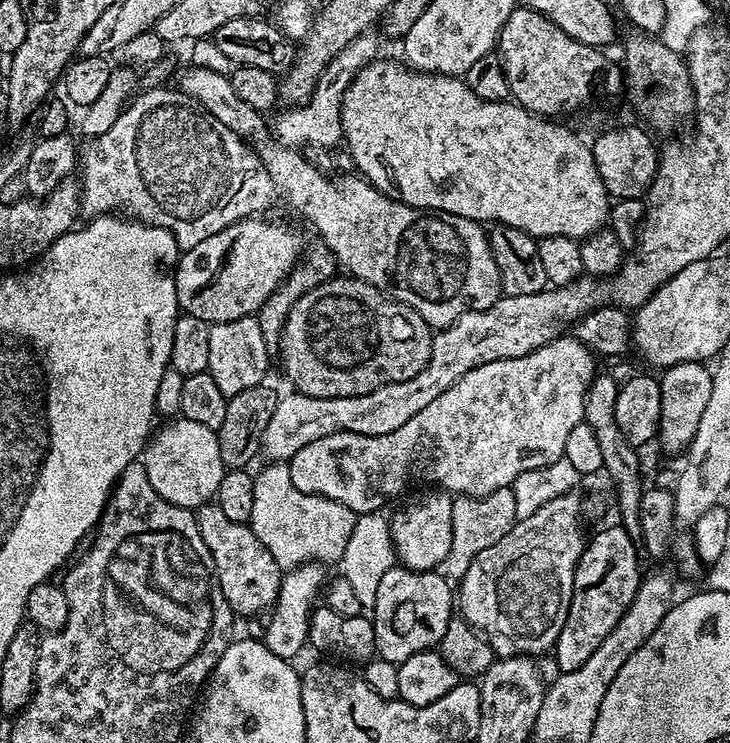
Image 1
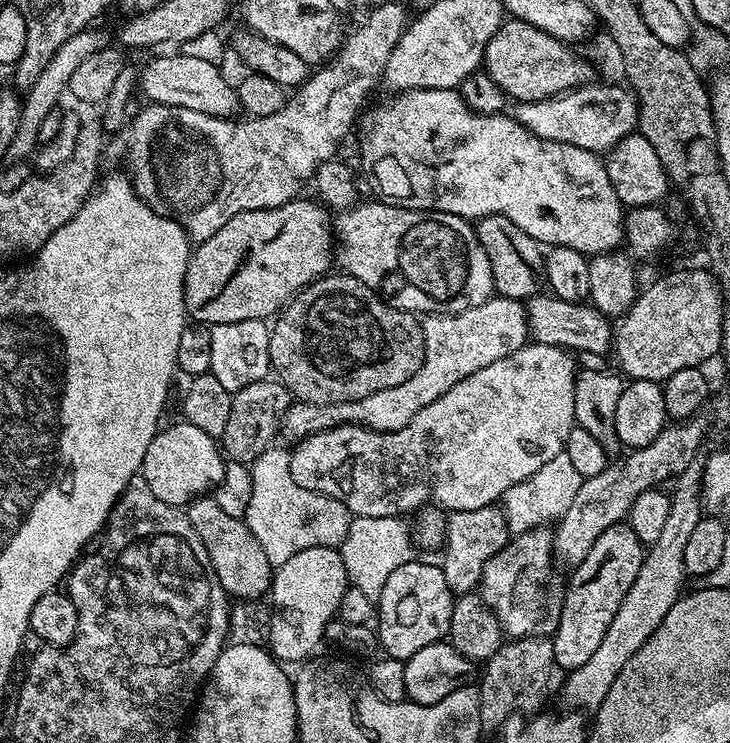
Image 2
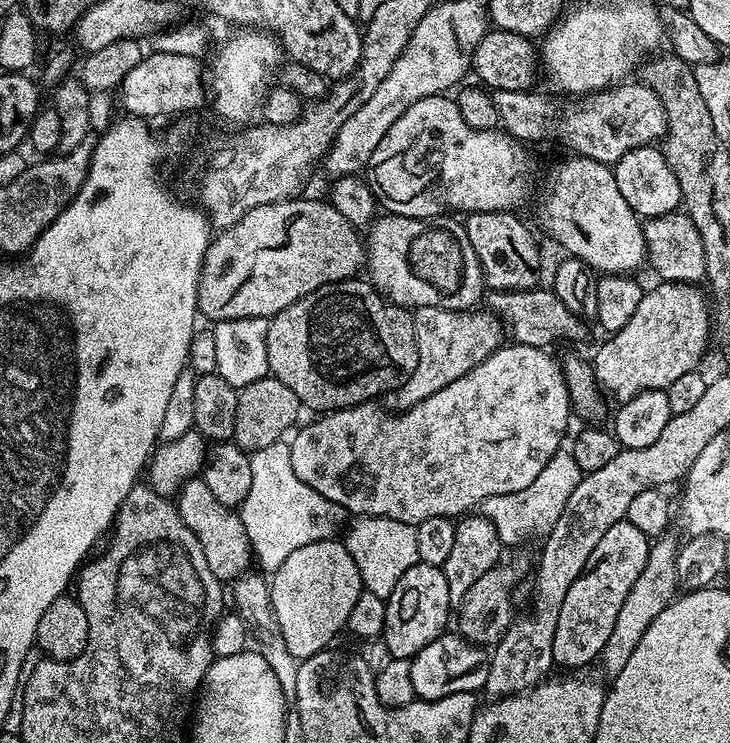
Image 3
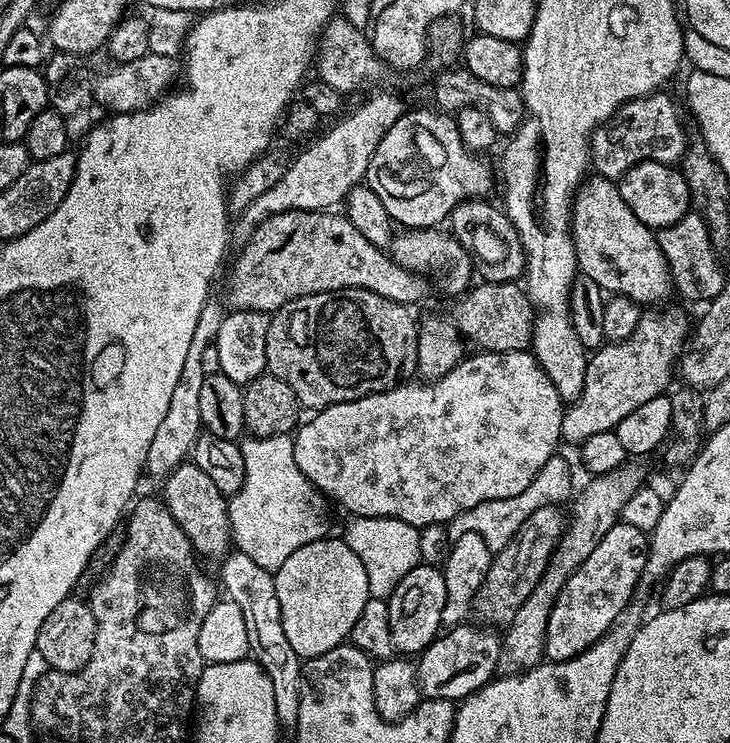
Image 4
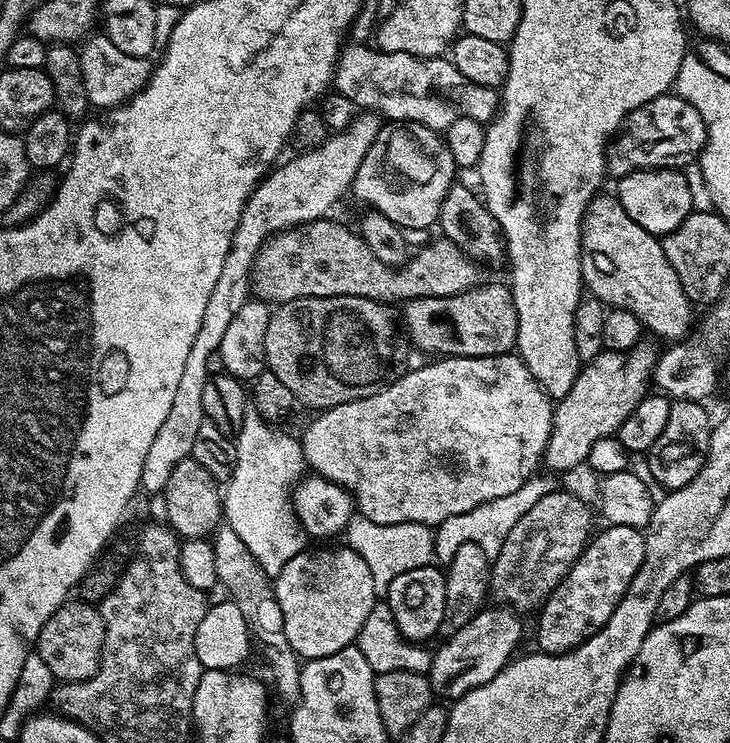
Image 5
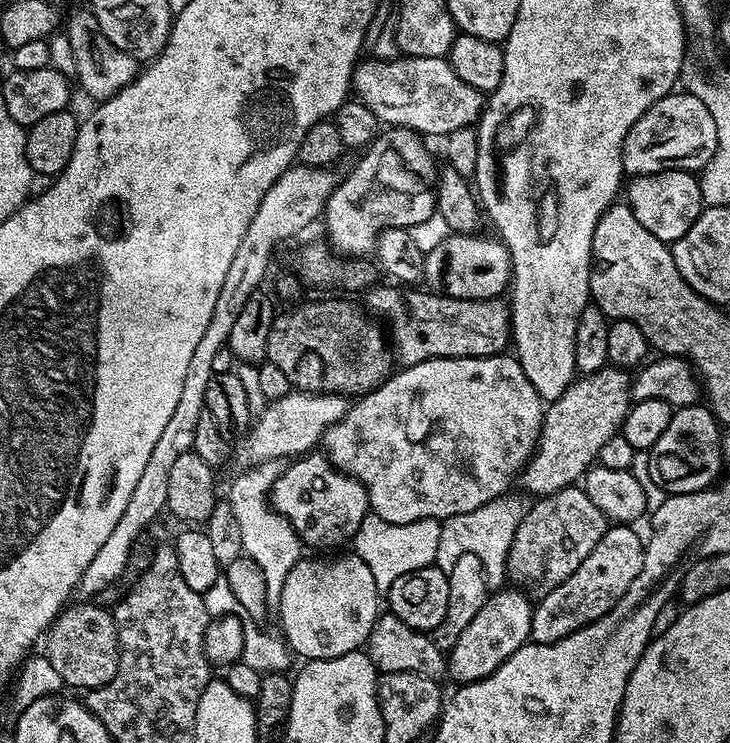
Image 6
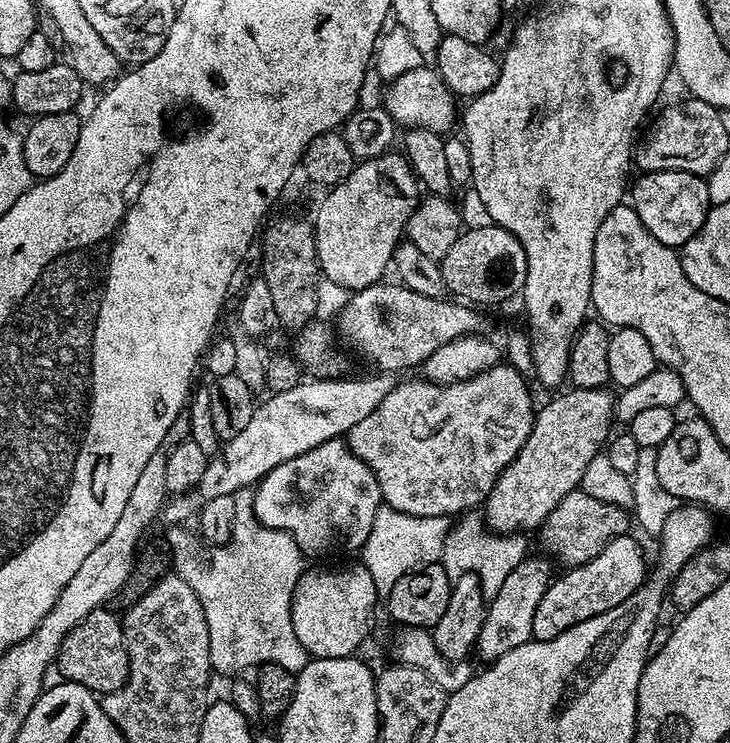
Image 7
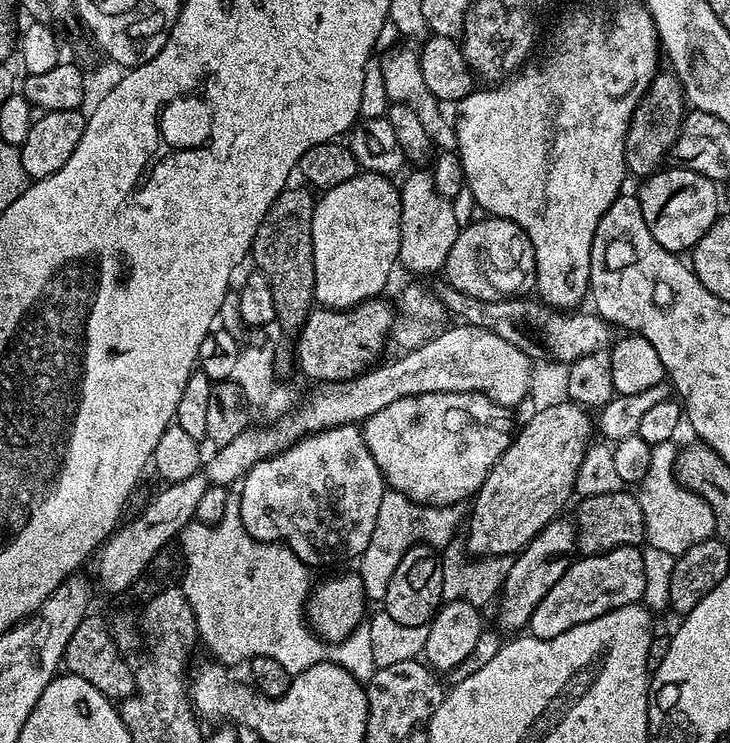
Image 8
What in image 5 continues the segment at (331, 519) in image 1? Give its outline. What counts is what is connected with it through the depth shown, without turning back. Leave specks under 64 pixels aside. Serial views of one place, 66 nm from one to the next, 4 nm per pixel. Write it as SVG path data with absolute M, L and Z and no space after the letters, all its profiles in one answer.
M249 407L243 414L242 430L234 437L236 465L222 488L222 516L261 564L275 578L286 562L305 551L306 533L292 508L292 489L305 475L304 446L299 439L275 432L273 425Z

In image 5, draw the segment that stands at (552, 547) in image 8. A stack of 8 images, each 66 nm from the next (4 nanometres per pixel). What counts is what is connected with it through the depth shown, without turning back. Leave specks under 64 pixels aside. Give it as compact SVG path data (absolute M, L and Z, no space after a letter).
M485 606L473 620L466 622L454 635L443 641L444 645L432 653L432 665L426 673L433 693L445 692L449 698L465 696L470 690L490 682L494 674L501 672L509 660L517 655L516 647L524 634L521 613L507 606Z

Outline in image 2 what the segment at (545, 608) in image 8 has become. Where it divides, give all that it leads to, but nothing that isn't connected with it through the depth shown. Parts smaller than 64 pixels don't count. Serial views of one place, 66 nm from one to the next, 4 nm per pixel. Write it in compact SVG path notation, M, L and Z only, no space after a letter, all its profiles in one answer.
M624 522L610 526L600 535L598 542L590 546L590 554L586 554L571 573L572 581L567 581L562 614L551 637L557 669L571 670L582 666L594 650L598 650L602 638L606 638L610 621L614 614L618 614L618 606L622 606L622 598L626 598L626 590L630 590L634 578L638 578L645 551L645 545L634 529Z

